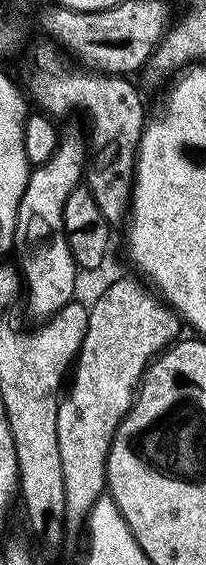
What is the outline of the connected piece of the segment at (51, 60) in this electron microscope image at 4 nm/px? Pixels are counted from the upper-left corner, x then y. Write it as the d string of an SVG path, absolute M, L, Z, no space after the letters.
M41 44L33 52L33 79L27 87L30 99L41 104L40 111L50 117L65 116L78 108L89 112L87 127L87 163L83 173L84 187L95 198L103 218L110 225L124 221L129 215L133 195L133 174L137 167L137 148L145 132L147 115L138 85L121 74L102 74L92 70L64 68L62 53L56 45Z

